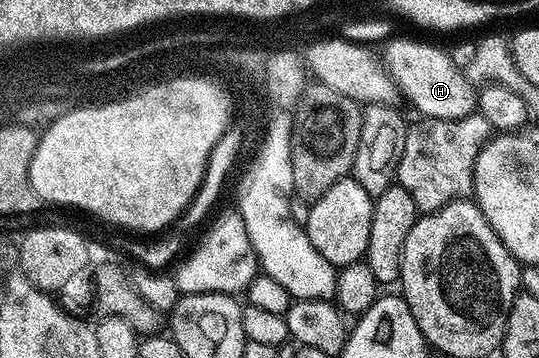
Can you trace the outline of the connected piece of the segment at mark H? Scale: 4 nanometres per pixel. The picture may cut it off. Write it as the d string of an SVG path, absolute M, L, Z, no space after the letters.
M409 37L386 40L383 68L392 78L398 94L406 97L421 117L459 119L468 117L477 107L474 82L468 81L464 72L454 63L452 56L425 41L412 41Z

